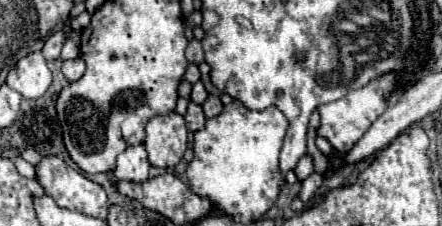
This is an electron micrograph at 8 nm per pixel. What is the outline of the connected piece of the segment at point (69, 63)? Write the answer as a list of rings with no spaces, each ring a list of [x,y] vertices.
[[[81,58],[65,60],[65,62],[63,62],[63,76],[65,76],[69,82],[79,80],[83,74],[85,74],[85,62],[83,62]]]

